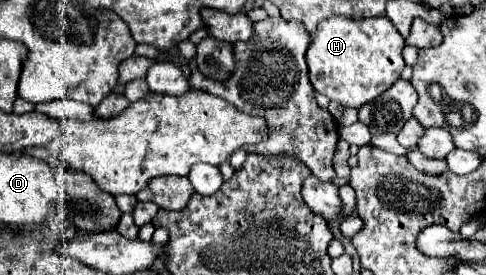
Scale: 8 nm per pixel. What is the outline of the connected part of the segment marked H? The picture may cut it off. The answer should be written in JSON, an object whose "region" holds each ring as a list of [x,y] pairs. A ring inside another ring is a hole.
{"region":[[[386,16],[368,20],[326,18],[312,34],[312,42],[306,52],[310,82],[314,90],[322,92],[330,100],[348,108],[360,108],[378,98],[400,78],[404,70],[402,48],[404,38],[394,30]]]}

